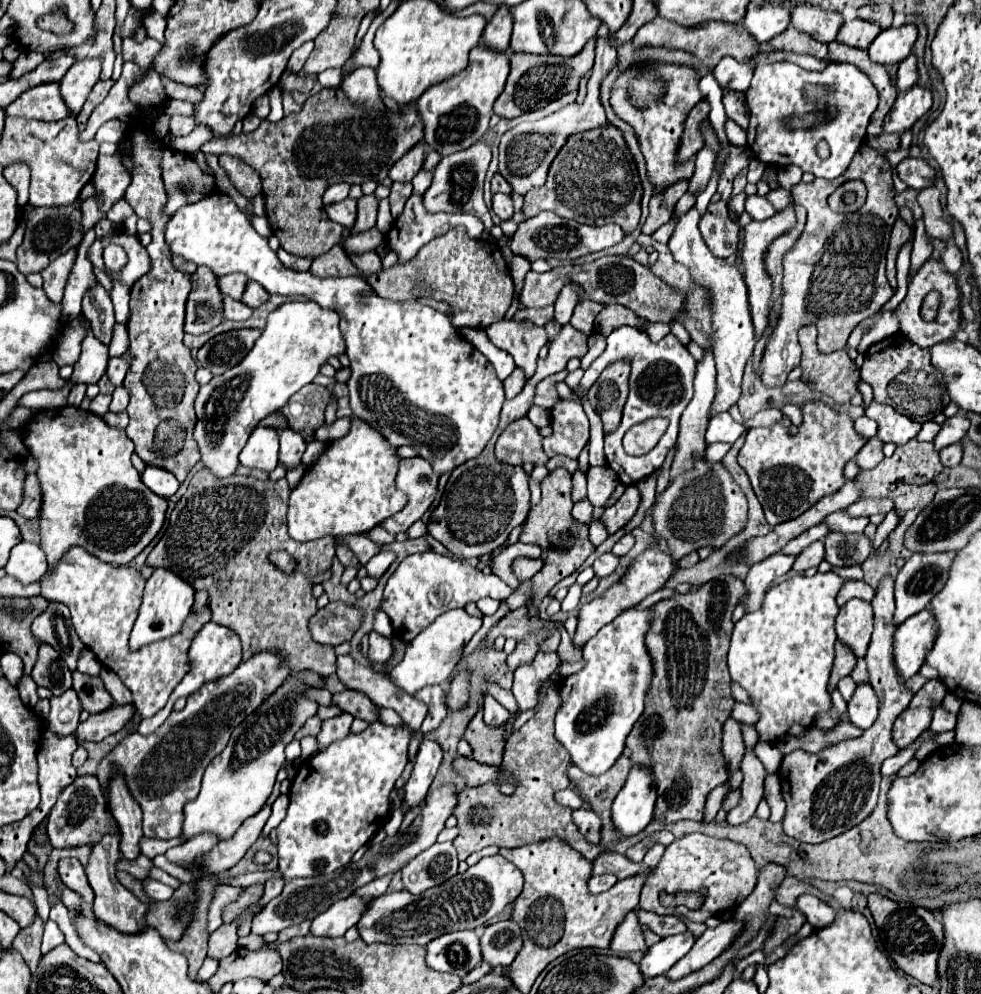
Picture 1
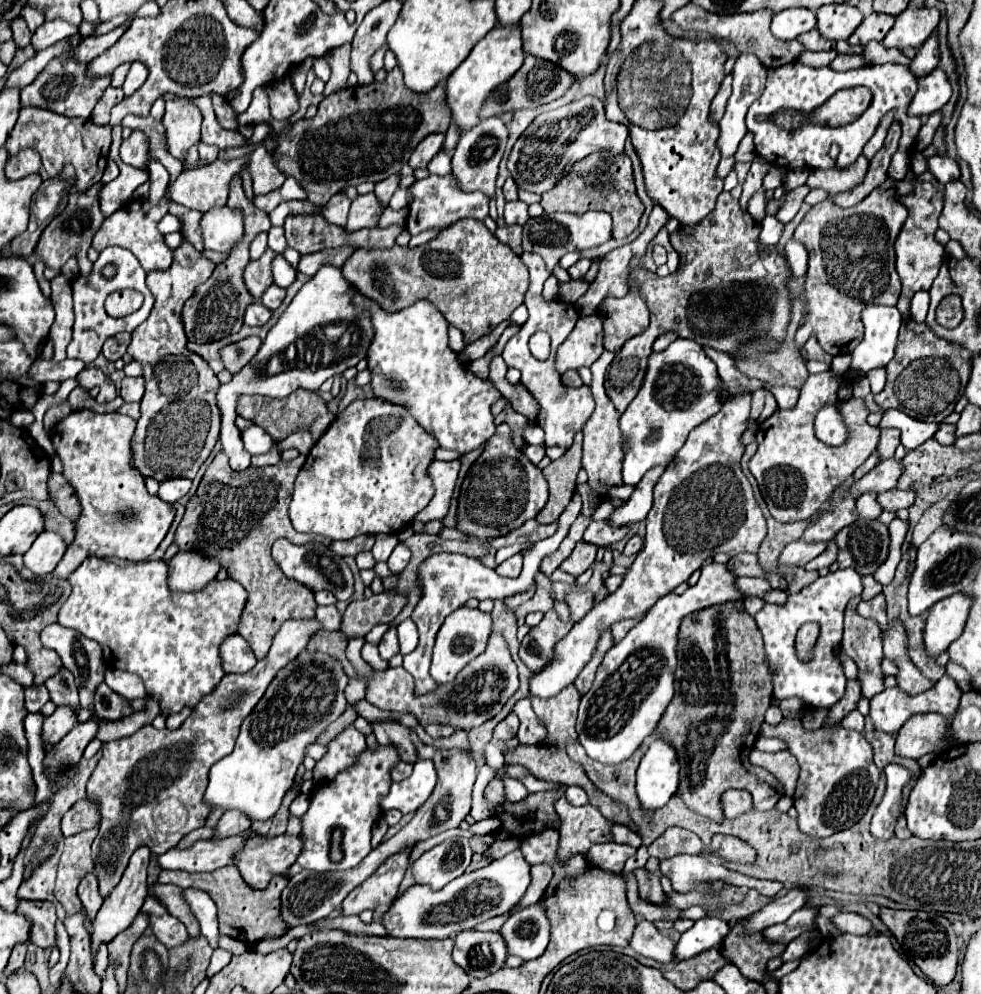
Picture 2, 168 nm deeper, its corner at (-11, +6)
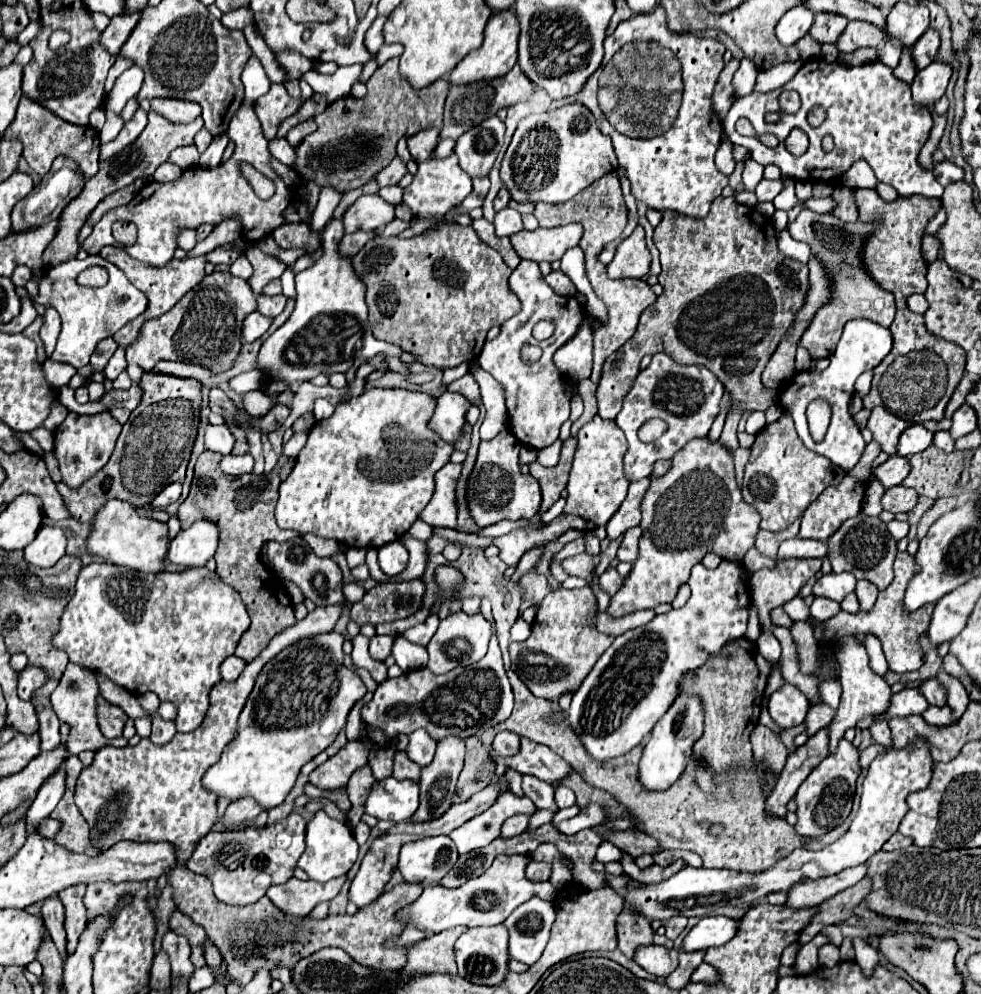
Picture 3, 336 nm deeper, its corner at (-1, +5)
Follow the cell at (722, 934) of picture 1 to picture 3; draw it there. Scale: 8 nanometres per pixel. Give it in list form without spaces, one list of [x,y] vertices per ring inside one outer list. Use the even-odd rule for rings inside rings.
[[[865,864],[861,866],[853,866],[847,868],[845,872],[839,872],[835,876],[823,876],[817,880],[799,880],[795,882],[789,890],[787,890],[787,908],[809,908],[809,906],[817,906],[823,900],[827,900],[829,896],[835,896],[837,892],[857,884],[863,876],[865,876],[867,868]]]

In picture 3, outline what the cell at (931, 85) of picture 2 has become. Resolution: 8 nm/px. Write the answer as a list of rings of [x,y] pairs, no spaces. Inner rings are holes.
[[[937,60],[931,62],[927,68],[919,70],[911,84],[913,102],[921,106],[935,104],[945,94],[949,78],[951,78],[951,66]]]

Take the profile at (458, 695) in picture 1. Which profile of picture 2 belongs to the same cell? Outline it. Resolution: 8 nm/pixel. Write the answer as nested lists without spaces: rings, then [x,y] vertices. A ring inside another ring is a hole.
[[[491,633],[487,649],[483,655],[473,659],[451,683],[439,685],[435,691],[427,695],[415,695],[415,681],[411,679],[411,673],[407,673],[403,667],[389,667],[387,671],[373,671],[363,659],[361,648],[365,639],[354,637],[349,639],[347,645],[347,657],[359,671],[359,677],[365,677],[369,681],[367,687],[367,701],[379,709],[385,711],[399,711],[399,713],[411,713],[423,727],[431,723],[451,725],[455,729],[471,729],[479,727],[487,719],[493,719],[509,697],[513,697],[519,689],[519,677],[517,677],[517,665],[511,659],[511,653],[507,649],[507,643],[503,635]]]

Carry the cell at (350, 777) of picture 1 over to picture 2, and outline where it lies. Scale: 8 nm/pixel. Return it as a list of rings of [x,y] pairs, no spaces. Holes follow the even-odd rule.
[[[379,747],[377,751],[363,751],[359,761],[339,773],[333,781],[321,785],[313,797],[309,811],[303,815],[303,851],[297,863],[313,871],[345,871],[361,863],[361,859],[371,851],[371,827],[379,819],[379,799],[389,791],[389,771],[399,761],[395,747]],[[333,843],[339,843],[341,859],[331,859]]]

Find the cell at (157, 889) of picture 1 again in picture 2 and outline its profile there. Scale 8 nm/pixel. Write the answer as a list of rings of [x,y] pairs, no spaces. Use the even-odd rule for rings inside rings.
[[[185,889],[183,895],[189,901],[191,911],[199,919],[201,935],[209,941],[209,945],[213,949],[217,949],[219,947],[219,929],[217,929],[217,907],[215,907],[213,899],[199,889]]]

